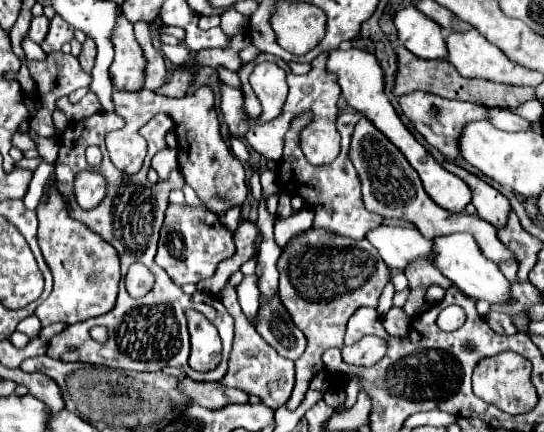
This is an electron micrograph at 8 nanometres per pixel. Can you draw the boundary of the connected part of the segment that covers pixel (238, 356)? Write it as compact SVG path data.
M225 285L221 295L219 295L221 303L225 305L227 313L233 317L235 321L235 339L233 339L233 351L229 357L229 371L225 375L225 379L221 383L225 383L227 387L237 387L243 389L249 395L257 395L261 399L263 405L271 407L271 409L279 409L287 403L291 391L293 391L293 383L295 383L295 369L293 369L293 361L281 357L251 325L251 321L245 317L245 313L241 311L241 305L237 301L237 293L235 287Z

